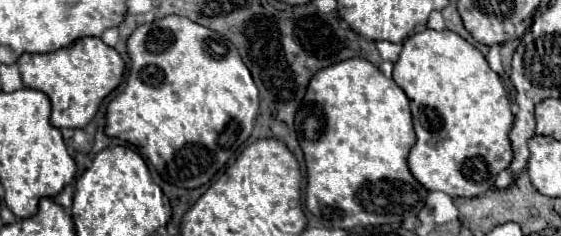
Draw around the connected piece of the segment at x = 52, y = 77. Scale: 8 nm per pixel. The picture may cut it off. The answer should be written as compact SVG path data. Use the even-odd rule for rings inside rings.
M83 37L53 53L23 53L17 61L23 85L47 93L51 99L51 125L57 129L85 127L97 113L99 103L121 83L125 63L121 55L99 37Z

